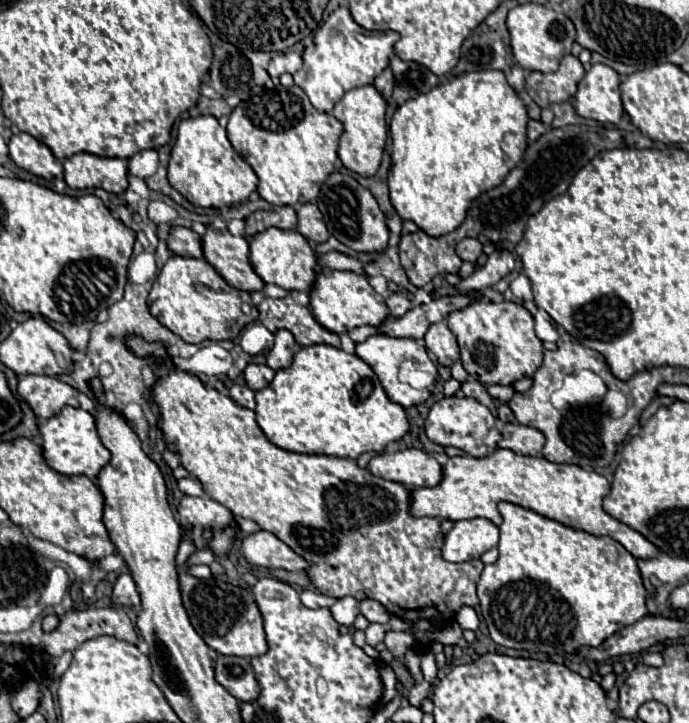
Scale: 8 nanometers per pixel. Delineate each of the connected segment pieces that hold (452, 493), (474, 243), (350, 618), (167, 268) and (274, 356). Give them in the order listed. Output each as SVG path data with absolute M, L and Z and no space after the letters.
M495 448L493 454L483 458L453 456L443 464L443 478L433 488L413 488L409 512L415 518L435 516L453 522L467 518L487 518L495 526L501 524L497 502L507 500L523 508L535 510L541 516L557 520L565 526L585 530L593 536L611 536L635 558L653 558L659 554L651 542L623 522L611 518L603 510L603 498L609 494L609 482L599 472L583 470L575 464L555 464L541 456L523 456L507 448Z
M463 238L457 244L457 254L465 262L475 262L483 252L483 244L477 238Z
M343 596L331 606L331 614L339 624L351 626L355 622L355 616L359 614L359 600L353 596Z
M171 256L153 282L147 304L163 326L189 344L201 344L203 340L235 340L241 328L253 322L253 318L243 312L243 292L229 286L203 258Z
M277 330L275 344L273 344L271 352L267 354L267 366L271 366L273 370L287 368L293 360L295 350L297 350L297 342L295 342L293 334L289 330Z

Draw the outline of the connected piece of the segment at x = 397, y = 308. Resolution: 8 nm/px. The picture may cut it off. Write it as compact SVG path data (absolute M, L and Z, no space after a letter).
M391 294L387 300L387 306L393 318L401 318L407 310L411 310L411 302L403 294Z

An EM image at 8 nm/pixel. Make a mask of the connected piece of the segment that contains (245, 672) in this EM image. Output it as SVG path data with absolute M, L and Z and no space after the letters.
M217 656L215 680L239 700L255 700L259 696L259 684L251 674L251 664L239 656Z

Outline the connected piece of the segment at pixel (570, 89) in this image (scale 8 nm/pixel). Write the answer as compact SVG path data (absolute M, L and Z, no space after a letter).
M567 54L561 60L557 72L529 72L525 78L525 90L533 98L533 102L537 102L541 108L547 108L547 104L571 100L583 74L585 70L579 58Z

